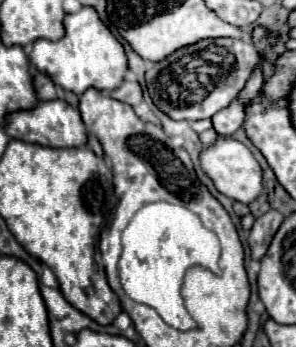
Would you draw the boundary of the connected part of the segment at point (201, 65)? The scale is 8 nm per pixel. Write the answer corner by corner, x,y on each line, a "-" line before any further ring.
202,39
182,47
160,63
148,63
146,85
160,111
172,119
206,119
228,107
246,87
262,57
256,47
242,39

